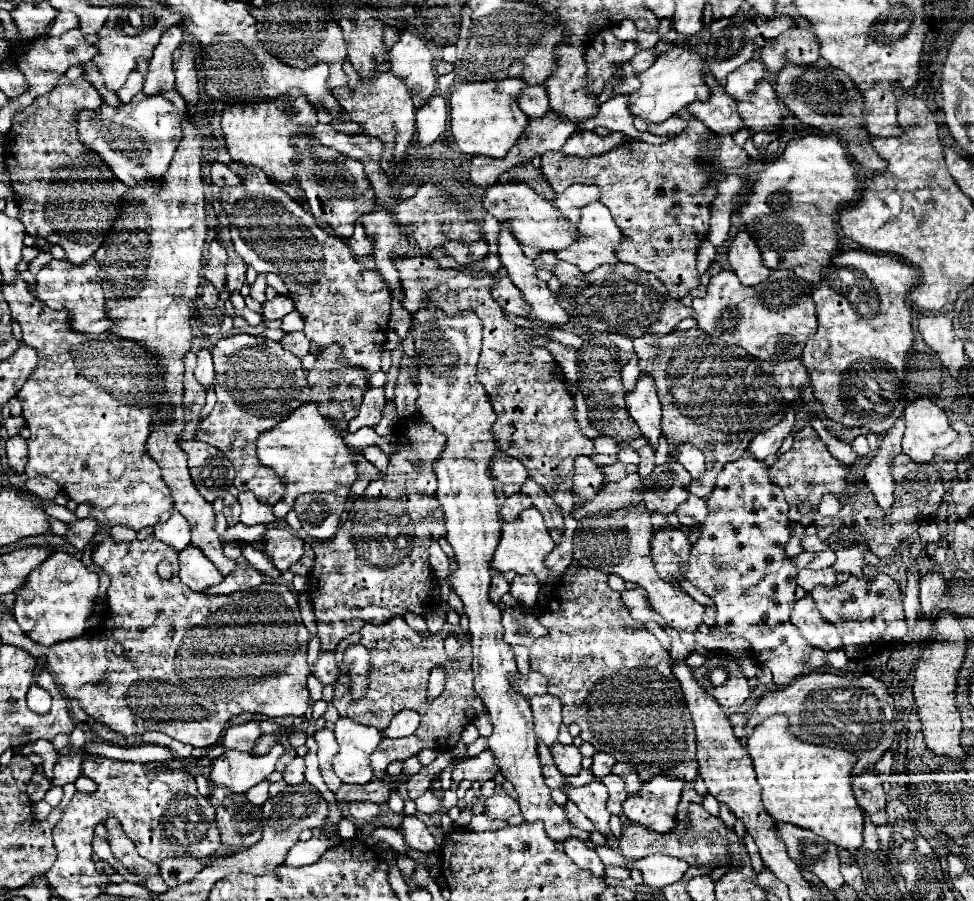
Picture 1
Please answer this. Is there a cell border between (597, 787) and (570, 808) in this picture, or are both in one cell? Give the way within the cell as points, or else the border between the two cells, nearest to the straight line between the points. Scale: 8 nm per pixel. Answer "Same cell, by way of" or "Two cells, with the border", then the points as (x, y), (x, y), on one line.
Two cells, with the border (568, 801), (576, 804), (577, 808), (585, 814), (596, 829)

